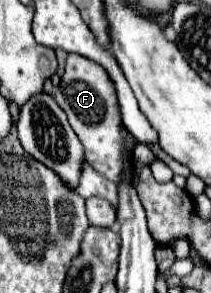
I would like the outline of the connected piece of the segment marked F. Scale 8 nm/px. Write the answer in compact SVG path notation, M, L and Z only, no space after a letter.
M69 53L61 85L55 91L55 101L67 113L69 125L73 127L75 135L83 145L85 159L103 177L111 179L113 183L119 183L119 179L125 177L125 169L129 165L129 161L125 161L127 157L123 149L129 135L121 127L121 113L117 105L115 85L111 85L107 71L99 63L83 59L77 53Z

